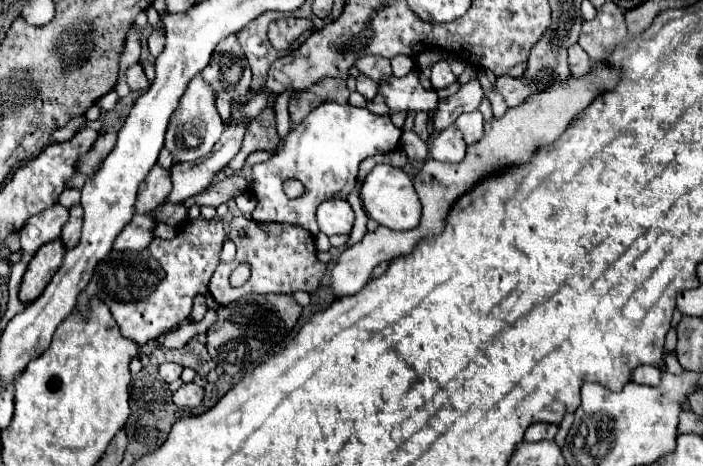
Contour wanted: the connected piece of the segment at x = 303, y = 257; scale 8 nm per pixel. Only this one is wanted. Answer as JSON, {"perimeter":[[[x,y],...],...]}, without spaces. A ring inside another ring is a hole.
{"perimeter":[[[237,216],[229,224],[229,240],[237,246],[237,258],[231,264],[219,264],[211,282],[209,292],[221,306],[227,306],[239,300],[245,294],[291,294],[295,290],[313,292],[317,290],[321,276],[325,274],[325,264],[321,264],[315,256],[315,242],[307,230],[299,226],[281,226],[281,224],[259,224],[249,218]],[[239,230],[245,230],[245,238],[239,238]],[[247,262],[251,266],[251,278],[245,286],[233,288],[229,284],[229,274],[235,270],[237,264]]]}

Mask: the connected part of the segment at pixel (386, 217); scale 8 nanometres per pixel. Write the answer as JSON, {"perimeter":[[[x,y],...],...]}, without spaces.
{"perimeter":[[[379,164],[369,172],[361,188],[361,202],[369,218],[391,230],[413,230],[421,220],[421,202],[417,198],[413,180],[401,168]]]}

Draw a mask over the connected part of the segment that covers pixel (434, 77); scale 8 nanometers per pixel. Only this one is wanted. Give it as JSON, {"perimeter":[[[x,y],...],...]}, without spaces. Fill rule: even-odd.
{"perimeter":[[[445,60],[433,64],[433,68],[431,68],[431,84],[433,84],[435,90],[447,88],[447,86],[451,86],[455,80],[457,80],[457,78],[455,78],[455,74],[451,72],[451,68],[449,68],[449,64],[447,64]]]}

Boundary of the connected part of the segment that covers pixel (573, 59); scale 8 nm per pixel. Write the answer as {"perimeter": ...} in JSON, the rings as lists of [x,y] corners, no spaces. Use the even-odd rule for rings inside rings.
{"perimeter":[[[573,44],[569,48],[569,68],[571,68],[571,76],[575,76],[575,78],[585,76],[591,70],[589,66],[595,66],[593,60],[589,58],[589,54],[579,44]]]}

